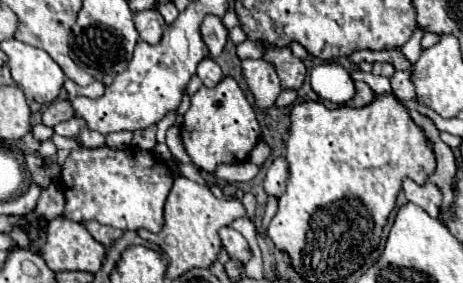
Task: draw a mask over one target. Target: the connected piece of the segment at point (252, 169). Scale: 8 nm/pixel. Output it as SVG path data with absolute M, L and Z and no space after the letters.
M242 162L242 164L232 164L232 166L222 166L212 178L218 182L228 182L228 184L242 184L250 182L258 174L258 166L252 162Z

